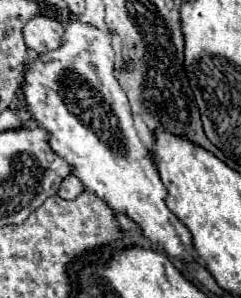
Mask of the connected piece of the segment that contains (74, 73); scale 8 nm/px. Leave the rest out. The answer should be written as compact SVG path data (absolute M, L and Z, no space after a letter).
M79 19L69 21L69 25L65 25L61 45L55 51L37 53L33 59L25 63L23 83L21 83L25 109L33 117L33 121L49 133L49 147L71 165L73 175L81 179L87 191L95 193L113 211L121 211L127 217L131 217L143 229L143 235L153 243L161 245L171 257L189 261L193 251L191 233L165 205L167 189L159 179L149 149L141 143L135 131L129 99L115 77L115 65L113 65L115 53L111 47L111 39L113 39L111 31L97 29L93 25L81 23Z

